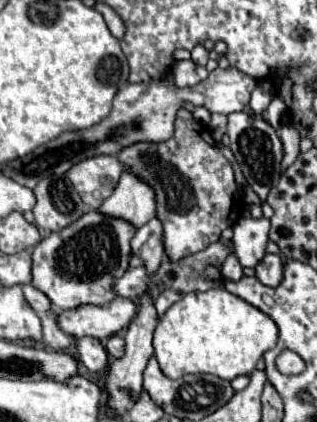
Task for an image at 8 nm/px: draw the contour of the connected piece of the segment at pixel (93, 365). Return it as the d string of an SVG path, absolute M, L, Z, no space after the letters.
M83 336L81 340L73 340L75 350L77 350L77 360L91 372L101 372L107 368L109 360L107 360L107 352L101 346L101 342L97 338L91 336Z

